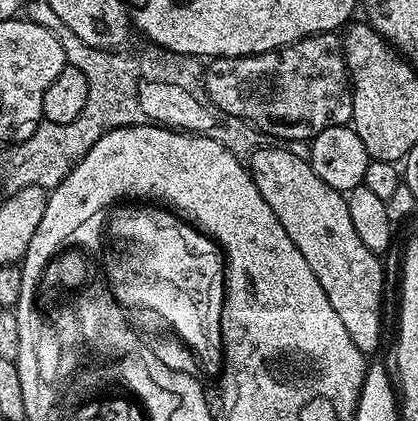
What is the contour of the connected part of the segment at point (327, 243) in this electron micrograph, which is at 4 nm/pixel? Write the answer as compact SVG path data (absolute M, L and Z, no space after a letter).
M261 145L250 156L254 185L258 185L266 205L274 209L274 217L282 221L282 229L290 233L290 241L298 245L298 253L306 257L306 265L314 269L314 277L326 289L326 297L330 297L330 305L334 305L350 341L365 357L375 356L380 347L380 310L384 307L381 256L359 240L350 221L347 198L318 177L303 154L295 155L284 145L272 146L276 147Z

